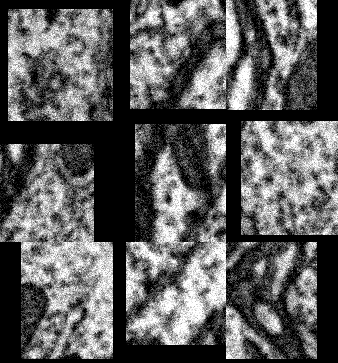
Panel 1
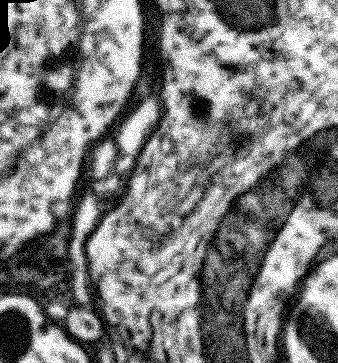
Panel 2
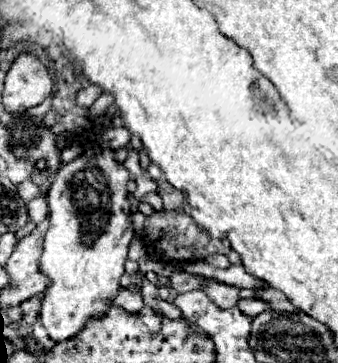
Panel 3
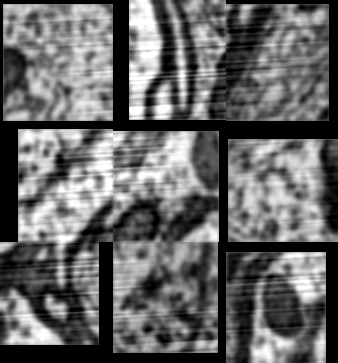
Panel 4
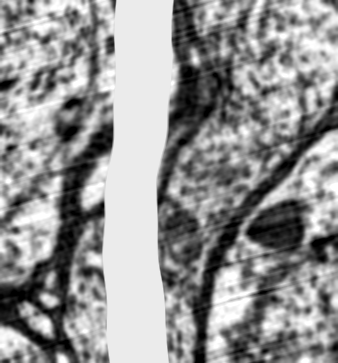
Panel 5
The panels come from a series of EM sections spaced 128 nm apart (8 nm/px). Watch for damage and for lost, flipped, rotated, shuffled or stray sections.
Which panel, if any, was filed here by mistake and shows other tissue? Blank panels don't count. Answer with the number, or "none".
3

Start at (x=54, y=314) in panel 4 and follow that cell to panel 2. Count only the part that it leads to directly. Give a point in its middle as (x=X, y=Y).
(x=83, y=324)

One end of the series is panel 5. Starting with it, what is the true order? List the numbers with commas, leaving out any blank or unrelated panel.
5, 1, 4, 2

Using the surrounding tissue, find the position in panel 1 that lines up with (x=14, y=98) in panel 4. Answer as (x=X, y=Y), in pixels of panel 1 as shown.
(x=32, y=332)

